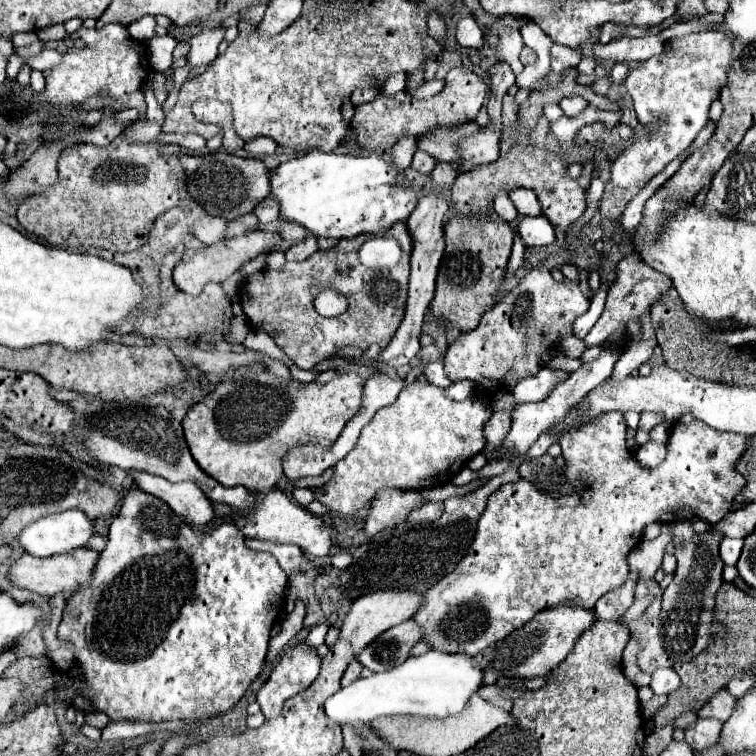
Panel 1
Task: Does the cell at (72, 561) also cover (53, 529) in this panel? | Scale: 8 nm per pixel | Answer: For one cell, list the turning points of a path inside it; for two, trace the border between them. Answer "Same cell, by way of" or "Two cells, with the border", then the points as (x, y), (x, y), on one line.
Two cells, with the border (25, 553), (39, 558), (48, 558), (49, 556), (66, 554), (67, 552), (86, 547)

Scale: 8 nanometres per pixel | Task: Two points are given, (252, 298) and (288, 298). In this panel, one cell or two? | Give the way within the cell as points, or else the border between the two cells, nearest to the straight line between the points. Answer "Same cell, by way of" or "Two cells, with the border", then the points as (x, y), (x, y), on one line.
Same cell, by way of (274, 295)

